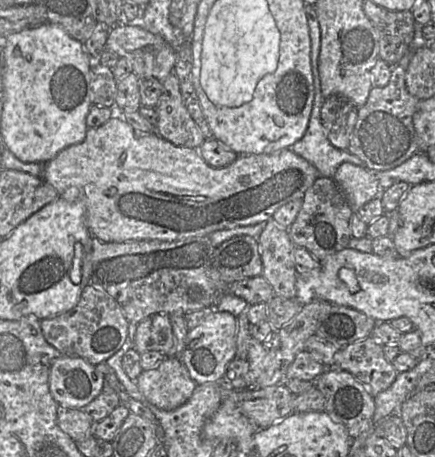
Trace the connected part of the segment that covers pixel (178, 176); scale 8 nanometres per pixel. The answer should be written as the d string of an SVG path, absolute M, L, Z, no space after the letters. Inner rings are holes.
M113 116L98 128L87 129L85 139L61 150L53 159L43 164L42 178L52 185L58 196L68 202L83 202L86 208L86 225L91 235L103 242L125 242L138 240L178 241L191 237L209 236L211 233L240 226L268 222L283 205L304 197L306 191L320 177L317 169L291 149L282 149L270 154L239 155L230 165L223 168L209 166L198 149L179 147L163 139L156 131L143 133L135 130L122 116Z

